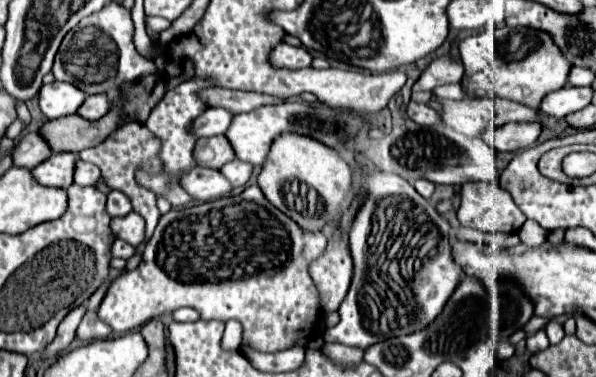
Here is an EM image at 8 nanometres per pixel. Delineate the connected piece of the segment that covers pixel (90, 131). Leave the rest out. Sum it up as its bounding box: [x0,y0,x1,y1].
[38,98,122,152]

